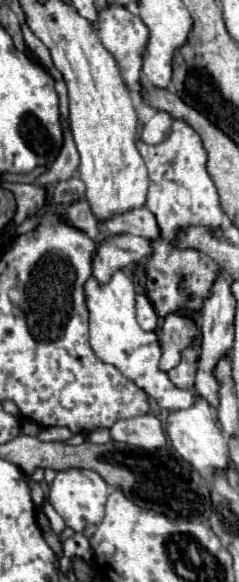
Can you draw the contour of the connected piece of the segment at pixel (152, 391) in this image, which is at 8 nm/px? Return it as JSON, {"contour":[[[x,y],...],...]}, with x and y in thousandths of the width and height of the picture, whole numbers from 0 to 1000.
{"contour":[[[490,466],[448,490],[414,490],[389,476],[356,486],[364,527],[372,527],[372,569],[381,600],[397,610],[473,631],[490,631],[540,655],[590,665],[615,682],[649,686],[674,703],[782,703],[808,696],[808,672],[724,662],[707,644],[665,634],[674,596],[640,569],[598,569],[565,552],[565,493],[523,466]]]}

